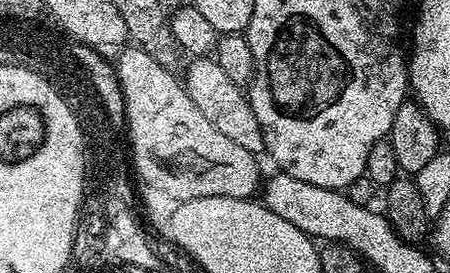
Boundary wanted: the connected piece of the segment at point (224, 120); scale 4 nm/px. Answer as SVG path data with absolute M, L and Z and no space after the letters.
M210 55L192 59L190 62L192 64L187 68L185 87L197 110L200 110L221 134L228 135L233 142L250 153L260 155L265 150L264 138L256 115L252 112L252 106L240 85L235 84L233 78L229 78L229 74L225 74L225 70L221 70L219 63Z

